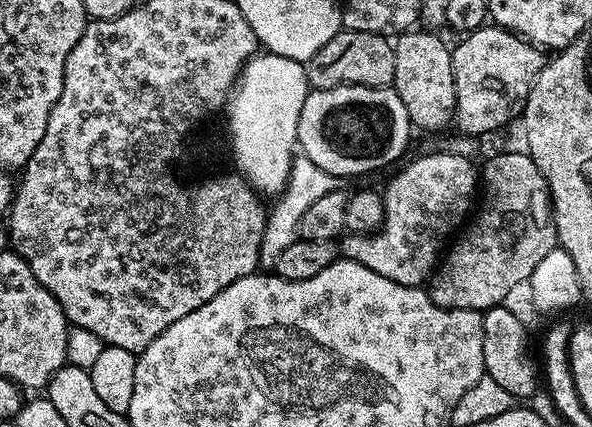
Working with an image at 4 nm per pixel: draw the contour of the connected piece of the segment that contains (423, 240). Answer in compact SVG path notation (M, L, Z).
M436 151L407 163L389 181L388 188L383 188L384 222L371 233L345 234L339 240L338 251L343 258L366 265L366 269L390 277L398 285L420 287L431 280L446 244L473 210L478 195L478 167L452 151Z

